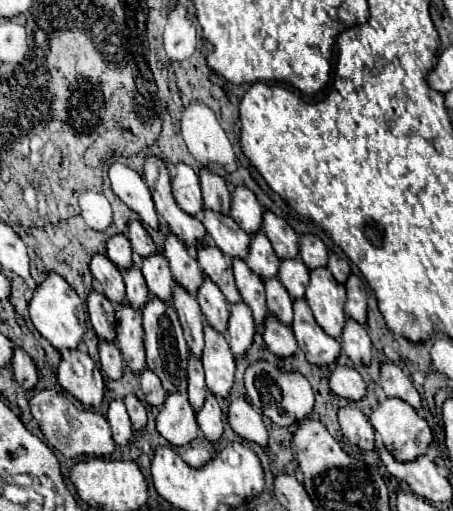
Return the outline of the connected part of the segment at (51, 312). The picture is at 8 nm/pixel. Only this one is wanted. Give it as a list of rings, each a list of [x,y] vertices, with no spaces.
[[[49,274],[47,280],[37,286],[31,302],[29,302],[29,316],[37,332],[57,350],[73,350],[79,346],[83,332],[85,332],[85,304],[79,300],[77,292],[59,276]]]

